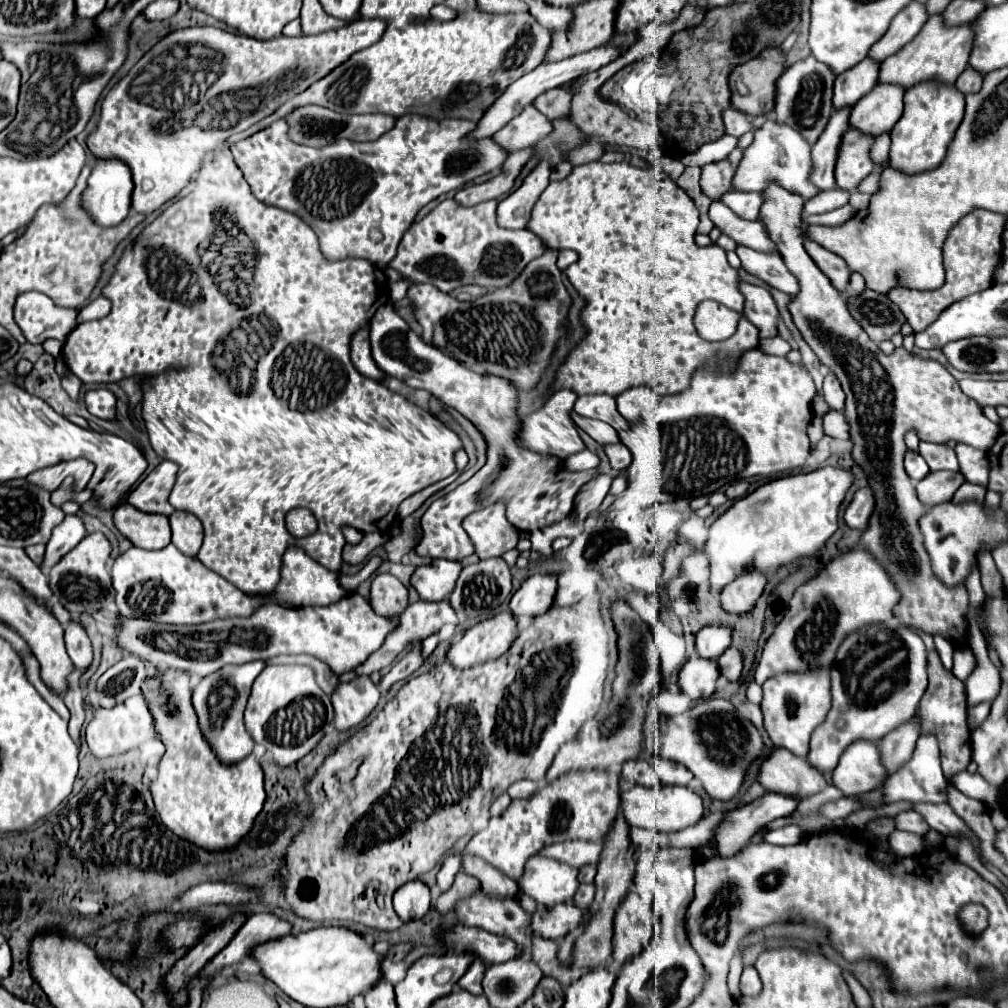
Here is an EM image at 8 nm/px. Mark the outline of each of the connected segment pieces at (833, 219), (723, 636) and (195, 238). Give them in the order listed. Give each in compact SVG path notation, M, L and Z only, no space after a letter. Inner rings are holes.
M850 204L838 208L838 210L832 210L832 212L826 212L826 214L816 214L816 216L804 216L804 222L806 224L824 224L824 226L838 226L846 220L850 220L854 216L854 208Z
M720 622L704 626L696 634L696 652L702 658L718 660L730 644L732 644L732 630L730 630L730 626L720 624Z
M218 152L212 158L212 162L206 160L202 164L202 170L198 170L198 174L194 176L192 192L186 194L184 198L176 200L174 204L170 204L148 228L144 228L144 232L138 236L138 240L130 248L126 248L122 260L116 266L116 272L112 276L110 284L104 288L104 296L108 296L112 300L110 314L102 320L78 324L66 338L66 344L62 348L62 358L64 358L66 366L70 368L70 372L74 372L84 384L92 384L92 382L94 384L110 384L110 382L118 382L122 378L130 378L130 376L138 376L138 374L150 376L144 384L142 416L144 416L154 452L160 458L166 458L166 460L172 460L174 464L178 464L178 478L176 478L174 490L170 494L170 504L176 506L176 510L194 514L202 522L204 544L198 554L198 560L212 572L216 572L222 578L226 578L228 582L232 582L242 592L248 592L248 594L272 592L280 582L282 556L288 546L302 548L312 560L316 560L318 564L322 564L324 568L328 568L332 572L340 570L342 548L344 548L344 536L342 536L344 526L352 526L364 534L366 532L388 534L394 524L398 506L404 498L408 498L410 494L420 492L426 486L430 486L442 478L448 478L450 474L456 472L454 452L458 448L462 448L462 440L458 438L458 434L454 434L446 424L442 424L432 414L428 414L422 408L418 408L416 404L408 402L404 396L388 390L384 384L380 384L376 380L362 376L350 362L350 340L358 330L370 326L370 320L380 306L382 290L386 290L386 280L384 280L382 270L380 270L380 290L378 290L376 266L372 266L372 270L370 270L368 260L344 258L338 262L326 262L326 258L322 256L322 252L318 248L314 230L310 226L306 226L306 222L302 222L292 212L258 202L254 198L254 194L250 192L248 182L242 178L242 172L238 170L238 166L234 166L232 154ZM220 212L224 214L224 218L228 218L230 222L240 226L240 230L252 240L254 250L256 250L256 266L254 266L254 278L250 282L250 304L248 306L232 304L218 288L214 288L214 280L210 274L198 274L198 262L200 262L198 246L200 246L200 242L210 240L214 236L214 232L216 232L214 216ZM218 352L230 354L230 358L226 358L226 362L216 360L216 358L220 358ZM292 508L308 508L314 514L314 518L318 520L318 532L314 532L312 536L300 538L300 540L290 536L284 526L284 516Z

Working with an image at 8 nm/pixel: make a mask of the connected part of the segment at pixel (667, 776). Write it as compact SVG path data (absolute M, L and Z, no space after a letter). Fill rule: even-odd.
M652 756L650 764L654 766L656 776L664 786L686 786L692 780L690 770L686 770L684 766L678 766L678 762L666 762Z

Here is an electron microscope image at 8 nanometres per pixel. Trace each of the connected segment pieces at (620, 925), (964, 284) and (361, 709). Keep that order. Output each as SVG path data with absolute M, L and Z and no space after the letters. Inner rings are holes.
M628 892L616 908L612 924L612 958L624 964L634 954L640 954L644 942L652 938L654 910L636 894Z
M974 210L974 214L962 218L962 222L948 234L944 248L942 248L944 250L944 270L946 270L944 286L930 290L930 292L920 292L920 294L900 294L900 290L910 290L910 288L890 290L888 298L900 306L902 314L906 314L906 320L914 332L926 330L940 316L940 312L944 312L950 304L992 286L994 270L1002 262L1004 220L1006 218L1002 218L1002 214L994 214L986 210Z
M360 676L354 682L342 682L338 686L338 692L332 696L336 712L334 726L336 730L346 732L372 714L380 700L380 692L368 676Z

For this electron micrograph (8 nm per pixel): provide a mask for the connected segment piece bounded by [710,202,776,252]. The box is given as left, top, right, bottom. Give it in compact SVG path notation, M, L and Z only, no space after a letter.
M714 202L710 206L710 220L722 230L722 234L730 236L738 246L748 246L760 252L770 252L776 250L774 242L770 242L768 234L764 232L764 226L756 220L744 220L736 216L728 206L722 202Z

